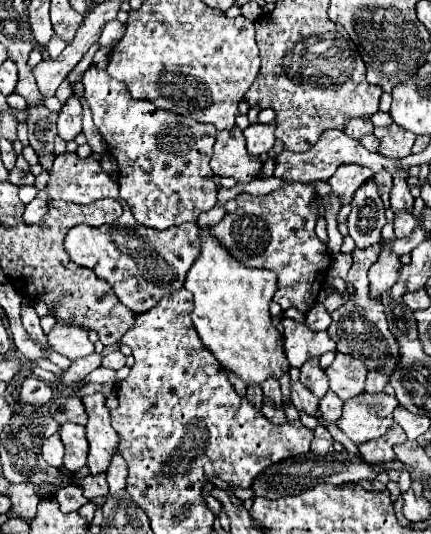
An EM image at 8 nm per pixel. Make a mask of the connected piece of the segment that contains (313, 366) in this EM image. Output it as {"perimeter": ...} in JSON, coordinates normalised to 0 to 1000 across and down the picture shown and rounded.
{"perimeter":[[[719,674],[696,689],[696,715],[733,742],[747,745],[761,734],[761,712],[752,693],[738,685],[738,674]]]}

